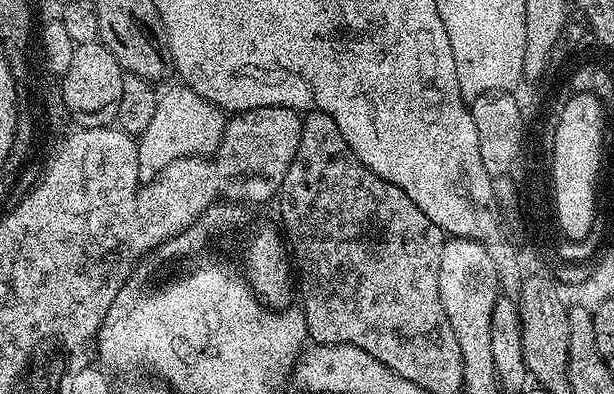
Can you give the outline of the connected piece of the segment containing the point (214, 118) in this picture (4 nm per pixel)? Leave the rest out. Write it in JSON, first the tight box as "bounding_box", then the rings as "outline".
{"bounding_box":[137,83,226,179],"outline":[[[177,83],[174,89],[162,92],[157,99],[155,115],[147,131],[139,134],[137,154],[139,155],[139,175],[152,179],[163,171],[169,163],[180,157],[212,155],[221,145],[225,134],[226,114],[184,83]]]}

